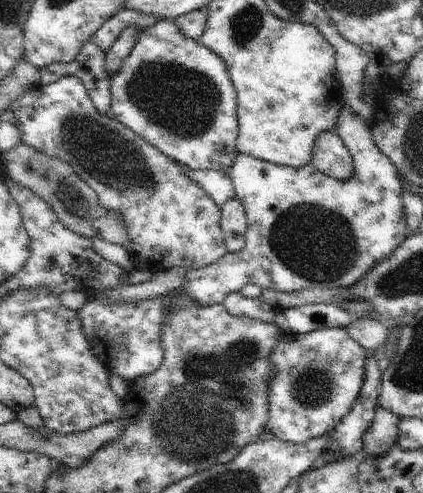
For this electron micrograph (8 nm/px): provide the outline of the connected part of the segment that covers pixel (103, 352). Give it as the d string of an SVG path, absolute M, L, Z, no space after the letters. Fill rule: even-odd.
M156 296L152 300L144 300L132 304L112 304L109 300L90 300L77 311L78 317L81 319L81 327L83 332L88 335L88 339L92 342L92 351L96 358L107 367L108 373L118 373L129 386L140 377L151 374L158 369L163 362L163 346L161 327L167 322L167 315L171 312L170 296Z

